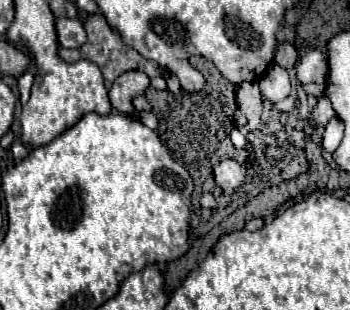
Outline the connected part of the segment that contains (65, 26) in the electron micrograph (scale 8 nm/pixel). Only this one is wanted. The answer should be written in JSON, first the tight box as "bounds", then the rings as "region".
{"bounds":[55,18,87,48],"region":[[[57,18],[55,30],[57,30],[57,42],[63,48],[81,48],[87,42],[85,28],[77,18]]]}

